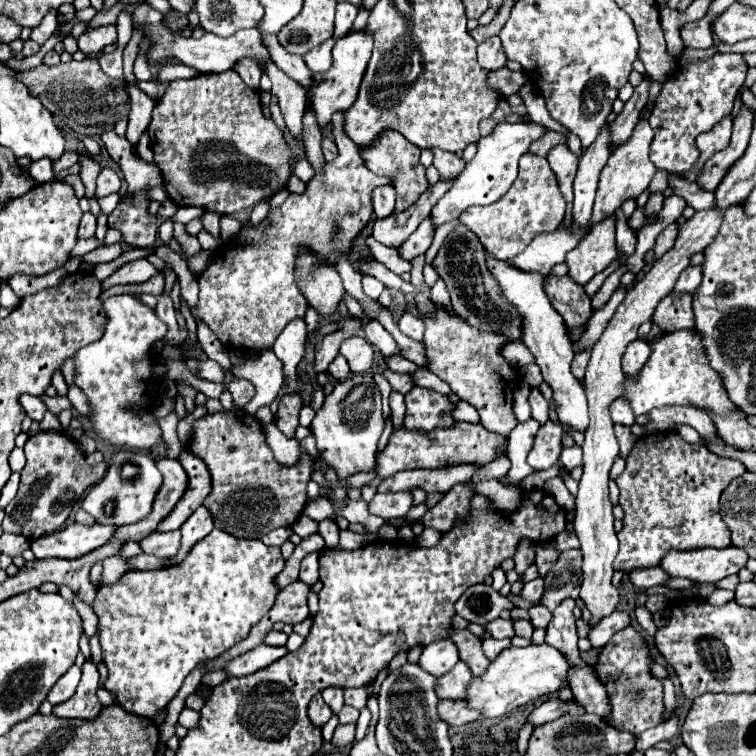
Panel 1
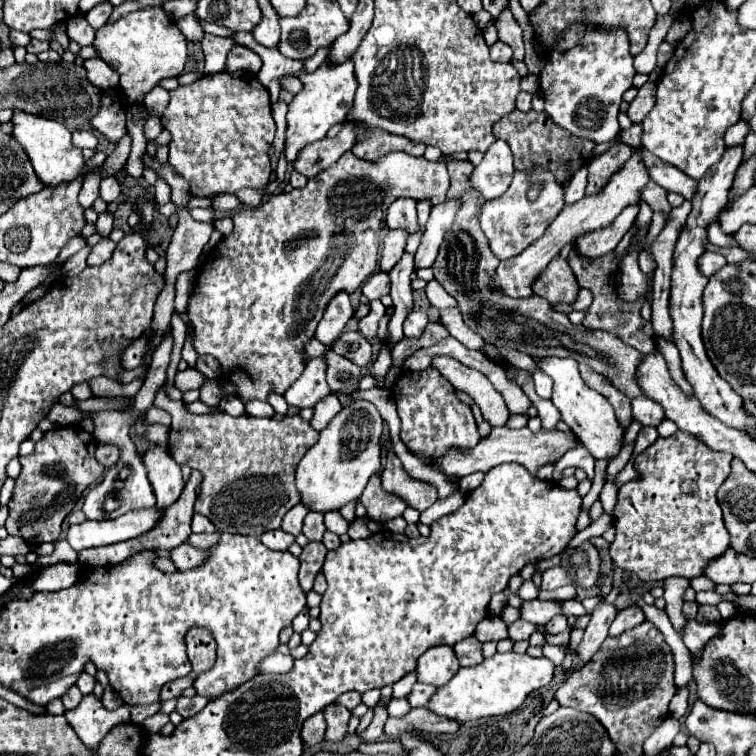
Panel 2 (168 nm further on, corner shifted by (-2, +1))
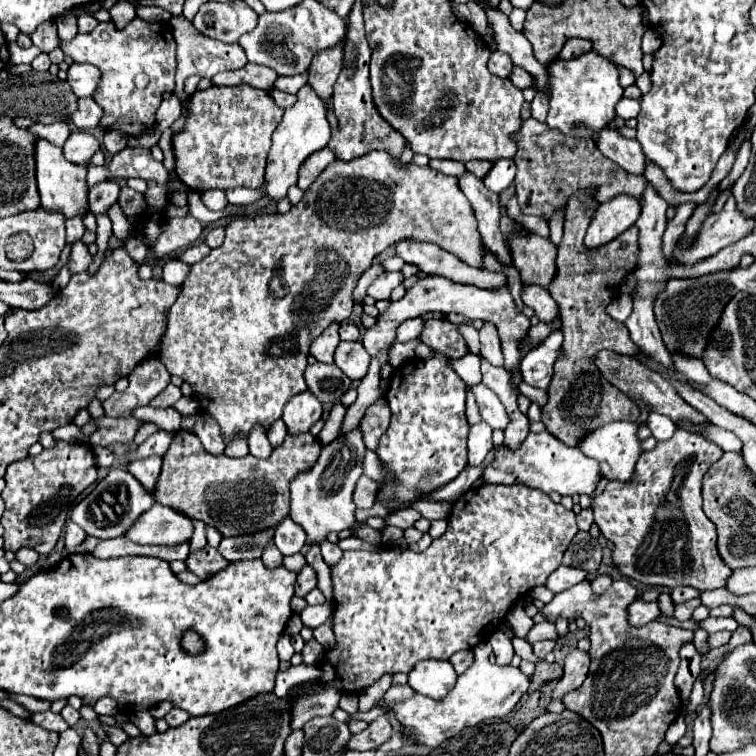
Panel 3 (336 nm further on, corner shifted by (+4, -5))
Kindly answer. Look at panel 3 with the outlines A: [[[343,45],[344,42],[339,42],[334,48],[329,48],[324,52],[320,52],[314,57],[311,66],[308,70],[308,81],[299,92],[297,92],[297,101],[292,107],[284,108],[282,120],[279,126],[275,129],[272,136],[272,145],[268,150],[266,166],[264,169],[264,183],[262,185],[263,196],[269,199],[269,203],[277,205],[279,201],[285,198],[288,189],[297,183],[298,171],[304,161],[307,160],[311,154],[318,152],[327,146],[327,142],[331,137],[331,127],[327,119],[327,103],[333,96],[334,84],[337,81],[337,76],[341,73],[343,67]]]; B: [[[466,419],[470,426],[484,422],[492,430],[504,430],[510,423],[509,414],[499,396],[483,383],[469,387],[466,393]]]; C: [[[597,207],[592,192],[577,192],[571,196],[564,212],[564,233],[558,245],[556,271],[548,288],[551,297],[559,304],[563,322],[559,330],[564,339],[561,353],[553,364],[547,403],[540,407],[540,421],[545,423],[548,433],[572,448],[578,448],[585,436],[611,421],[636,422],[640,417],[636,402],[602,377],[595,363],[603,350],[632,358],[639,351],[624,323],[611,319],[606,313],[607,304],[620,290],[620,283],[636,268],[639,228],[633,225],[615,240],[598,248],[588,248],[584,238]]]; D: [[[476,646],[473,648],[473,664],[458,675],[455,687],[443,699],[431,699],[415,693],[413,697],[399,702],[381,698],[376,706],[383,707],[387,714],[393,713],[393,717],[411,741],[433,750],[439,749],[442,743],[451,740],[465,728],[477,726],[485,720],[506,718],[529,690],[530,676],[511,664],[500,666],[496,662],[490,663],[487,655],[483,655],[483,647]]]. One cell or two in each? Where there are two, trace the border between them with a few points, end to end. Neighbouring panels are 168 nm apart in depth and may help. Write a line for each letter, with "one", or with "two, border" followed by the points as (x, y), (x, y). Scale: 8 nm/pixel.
A: two, border (307, 84), (323, 99), (327, 100)
B: two, border (469, 388), (474, 395), (482, 421)
C: one
D: one

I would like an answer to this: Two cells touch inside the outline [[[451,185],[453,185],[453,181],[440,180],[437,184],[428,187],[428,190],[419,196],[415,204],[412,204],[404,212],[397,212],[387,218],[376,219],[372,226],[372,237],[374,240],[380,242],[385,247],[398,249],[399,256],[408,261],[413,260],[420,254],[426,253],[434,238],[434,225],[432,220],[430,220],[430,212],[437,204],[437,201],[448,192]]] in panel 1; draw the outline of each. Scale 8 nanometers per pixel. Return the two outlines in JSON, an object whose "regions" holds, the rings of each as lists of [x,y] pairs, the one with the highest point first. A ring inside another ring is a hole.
{"regions":[[[[453,181],[437,182],[437,184],[428,187],[419,199],[404,212],[397,212],[383,219],[376,219],[373,223],[373,235],[375,241],[380,242],[385,247],[398,249],[403,242],[415,232],[419,224],[430,217],[431,210],[437,204],[449,188]]],[[[430,217],[423,220],[415,232],[398,248],[398,253],[404,260],[413,260],[416,256],[427,252],[433,242],[434,225]]]]}

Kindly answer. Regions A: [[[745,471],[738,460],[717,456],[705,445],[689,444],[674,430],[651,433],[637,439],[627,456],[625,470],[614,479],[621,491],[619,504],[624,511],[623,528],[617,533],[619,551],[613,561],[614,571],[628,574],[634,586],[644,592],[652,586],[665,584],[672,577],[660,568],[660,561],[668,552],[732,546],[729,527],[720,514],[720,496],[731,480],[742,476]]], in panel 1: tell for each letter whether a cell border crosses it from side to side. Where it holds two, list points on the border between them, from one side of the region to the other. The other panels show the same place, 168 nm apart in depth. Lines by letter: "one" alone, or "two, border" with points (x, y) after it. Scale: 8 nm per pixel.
A: two, border (659, 567), (635, 568), (627, 573)

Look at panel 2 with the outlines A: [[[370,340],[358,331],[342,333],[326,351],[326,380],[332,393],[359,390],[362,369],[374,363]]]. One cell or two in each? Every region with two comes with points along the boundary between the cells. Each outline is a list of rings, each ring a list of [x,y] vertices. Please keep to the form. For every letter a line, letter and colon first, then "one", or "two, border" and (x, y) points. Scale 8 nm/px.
A: two, border (330, 347), (346, 357), (362, 368)

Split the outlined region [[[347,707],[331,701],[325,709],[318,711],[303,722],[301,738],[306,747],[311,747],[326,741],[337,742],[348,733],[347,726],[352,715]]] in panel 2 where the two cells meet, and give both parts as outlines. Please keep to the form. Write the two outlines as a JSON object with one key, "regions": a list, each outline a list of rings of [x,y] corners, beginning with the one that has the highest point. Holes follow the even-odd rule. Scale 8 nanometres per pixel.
{"regions":[[[[331,701],[328,706],[325,706],[325,709],[322,709],[322,712],[327,724],[325,741],[331,743],[343,739],[348,733],[347,726],[352,711],[349,711],[344,705],[336,704],[335,701]]],[[[322,711],[314,713],[303,722],[301,738],[303,738],[307,748],[325,741],[326,727],[327,724]]]]}

